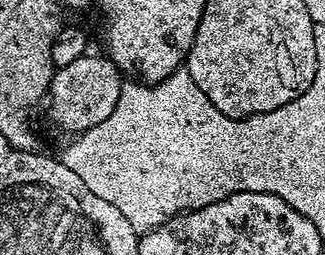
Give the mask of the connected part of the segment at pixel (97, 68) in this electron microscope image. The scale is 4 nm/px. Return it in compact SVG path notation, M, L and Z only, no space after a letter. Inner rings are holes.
M88 52L73 64L64 64L54 71L48 91L50 118L60 129L67 130L67 135L77 136L88 128L96 128L96 124L112 116L112 108L120 100L124 75L110 58L98 54Z

